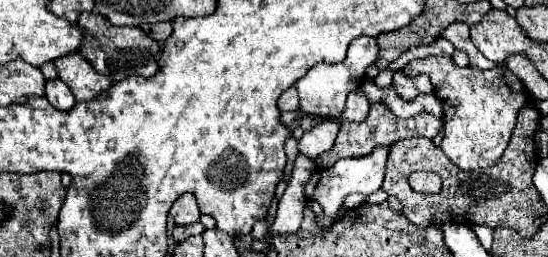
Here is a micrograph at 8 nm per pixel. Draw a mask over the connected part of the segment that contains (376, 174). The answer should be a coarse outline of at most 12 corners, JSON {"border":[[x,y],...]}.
{"border":[[389,147],[339,159],[311,177],[305,195],[317,201],[331,227],[349,193],[381,187]]}

